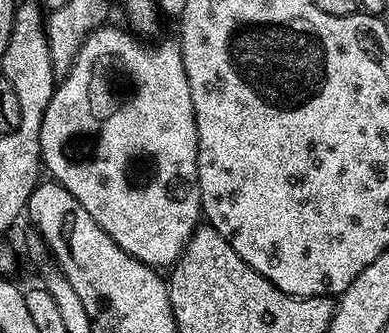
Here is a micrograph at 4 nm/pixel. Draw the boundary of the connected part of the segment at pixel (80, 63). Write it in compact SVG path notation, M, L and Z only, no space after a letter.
M111 24L102 25L87 35L71 64L69 73L57 83L52 100L49 101L47 111L44 112L44 120L40 127L41 165L53 181L68 188L68 192L72 192L72 196L80 200L88 216L92 216L92 220L96 220L96 224L100 224L100 228L104 228L104 232L108 232L108 236L112 236L112 240L116 240L116 244L120 244L124 252L128 252L133 258L149 266L170 268L178 261L182 250L198 229L200 219L203 217L202 197L198 183L196 116L192 108L192 92L188 88L188 72L184 72L181 46L173 37L166 38L155 46L145 46L142 42L145 41L135 36L129 29L121 30L120 27Z

